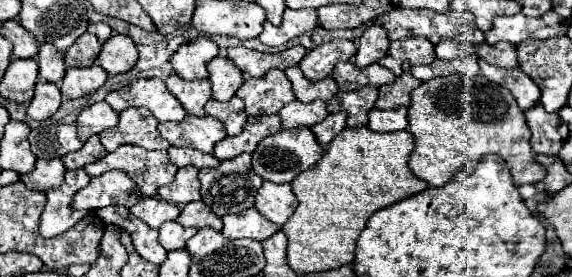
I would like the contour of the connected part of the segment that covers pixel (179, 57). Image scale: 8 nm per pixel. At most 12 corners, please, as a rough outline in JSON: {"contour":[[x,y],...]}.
{"contour":[[199,36],[171,56],[183,80],[209,76],[207,64],[219,54],[213,40]]}

